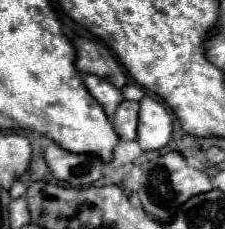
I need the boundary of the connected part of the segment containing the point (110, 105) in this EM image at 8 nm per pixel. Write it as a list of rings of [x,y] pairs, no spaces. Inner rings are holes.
[[[91,73],[81,75],[81,79],[83,79],[85,87],[89,89],[89,93],[101,103],[101,107],[103,107],[105,113],[107,113],[107,117],[111,119],[113,113],[115,113],[115,109],[117,109],[117,105],[123,101],[121,91],[119,91],[115,85],[107,83],[105,79],[101,79],[101,77],[97,77],[97,75],[91,75]]]

